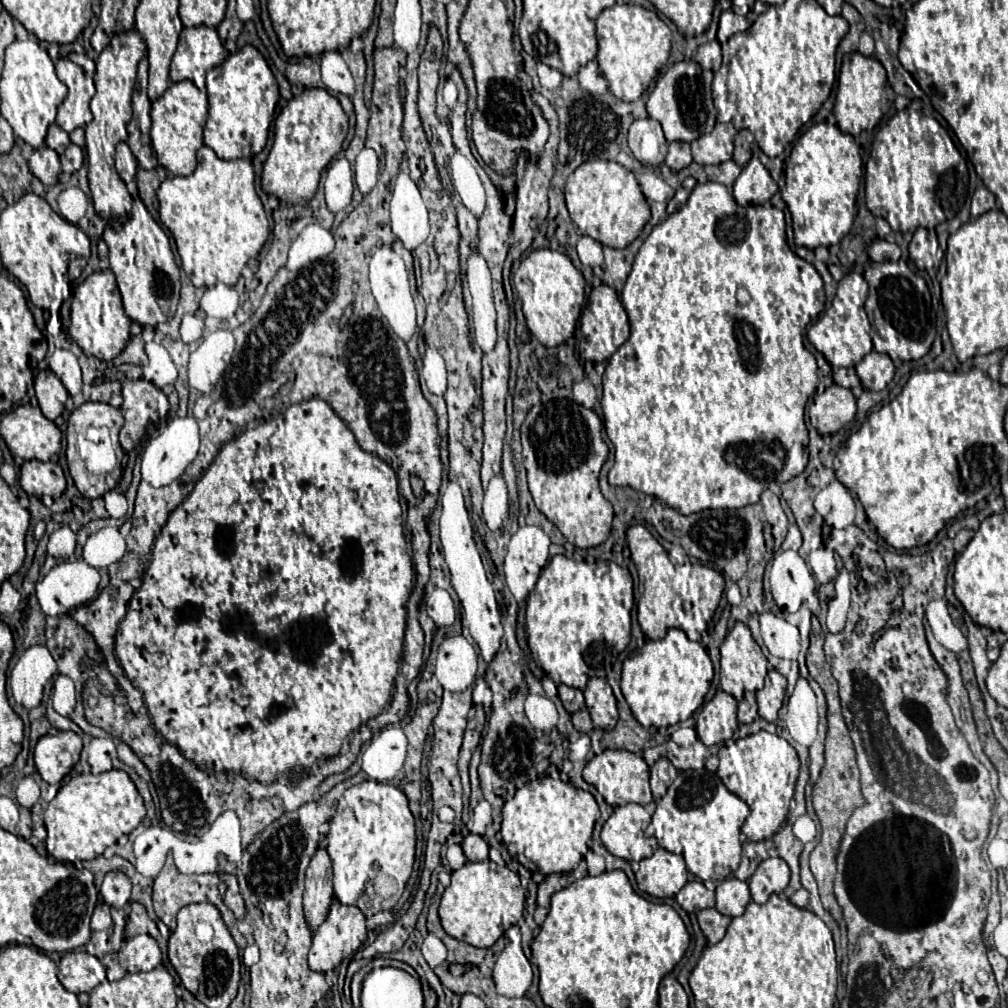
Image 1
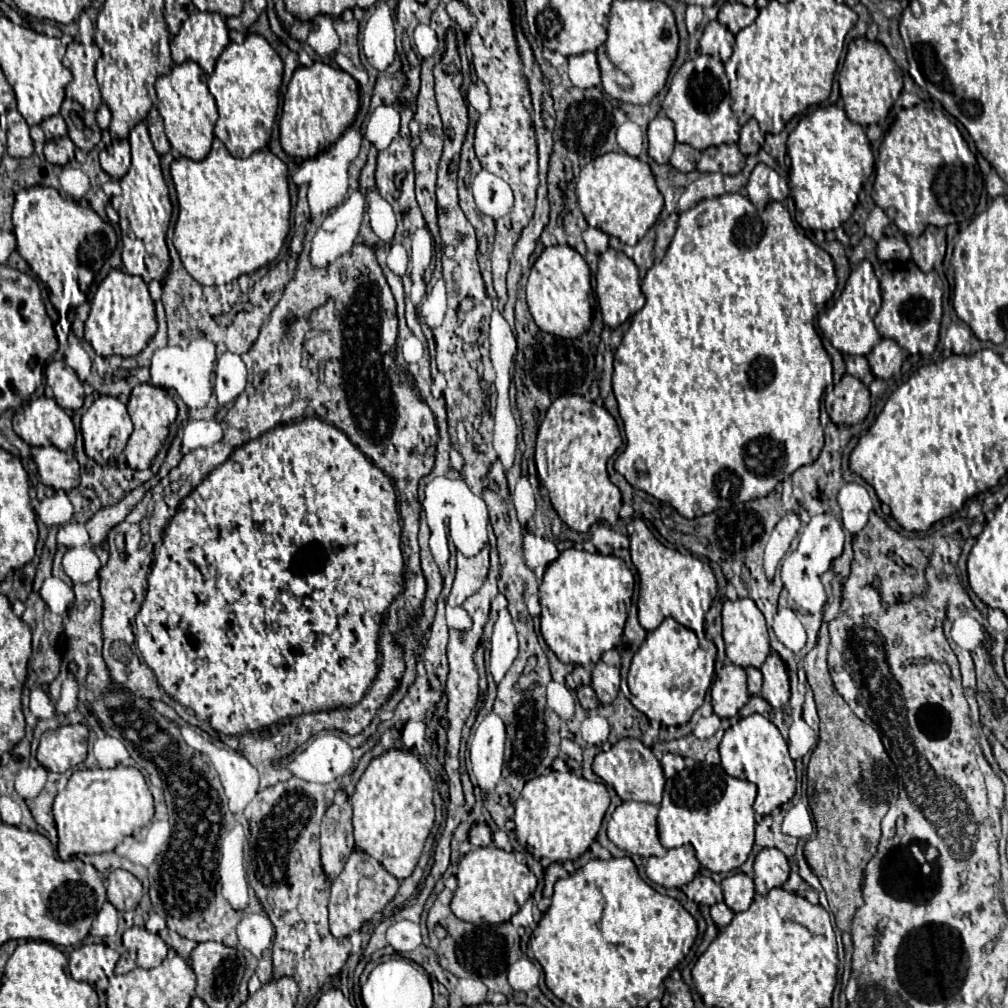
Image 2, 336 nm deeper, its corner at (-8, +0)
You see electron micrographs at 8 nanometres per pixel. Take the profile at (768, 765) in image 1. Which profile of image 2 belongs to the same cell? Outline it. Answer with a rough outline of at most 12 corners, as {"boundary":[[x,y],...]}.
{"boundary":[[760,714],[724,732],[726,774],[756,784],[772,814],[796,792],[794,760]]}

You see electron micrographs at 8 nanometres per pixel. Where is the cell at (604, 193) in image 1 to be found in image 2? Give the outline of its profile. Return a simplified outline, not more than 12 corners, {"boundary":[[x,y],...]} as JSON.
{"boundary":[[588,162],[576,196],[588,226],[634,246],[664,208],[650,166]]}

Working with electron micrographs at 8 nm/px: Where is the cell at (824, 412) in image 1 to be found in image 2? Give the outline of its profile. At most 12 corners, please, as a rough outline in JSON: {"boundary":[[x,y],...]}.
{"boundary":[[844,374],[824,405],[834,424],[870,412],[870,392]]}

